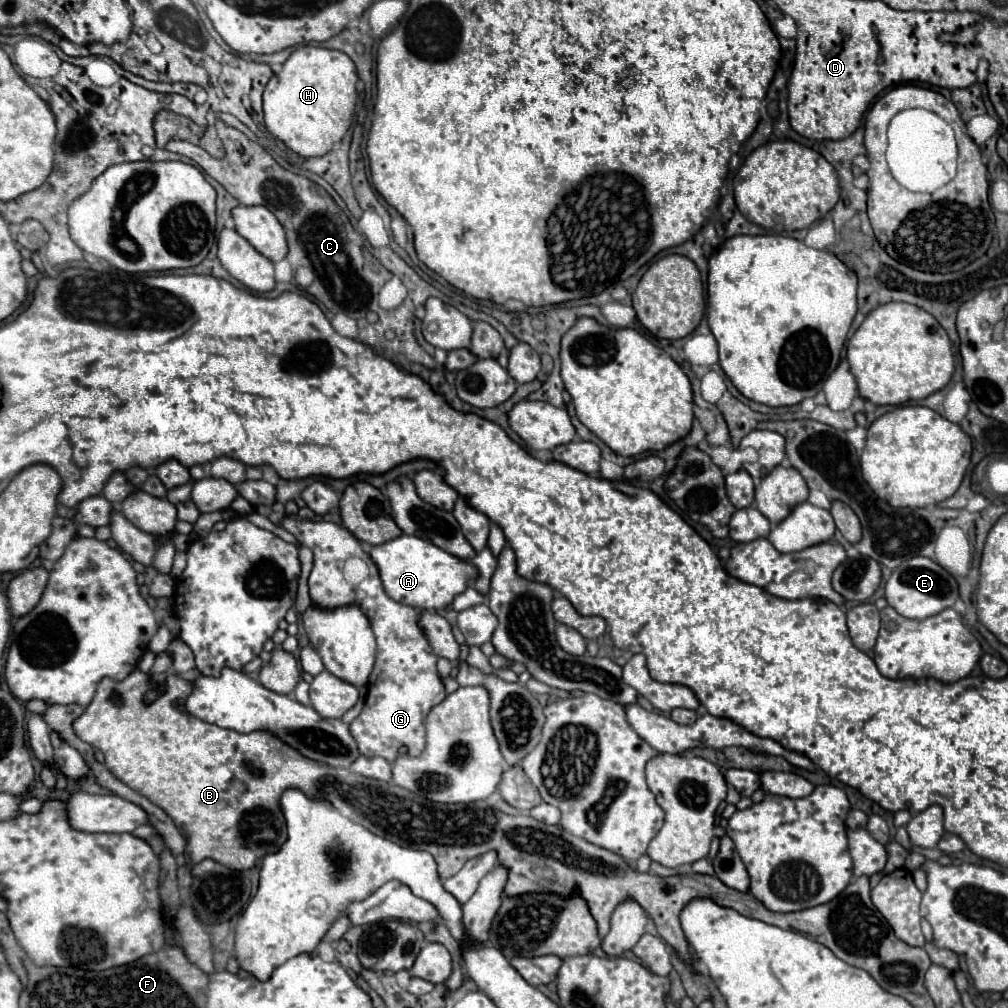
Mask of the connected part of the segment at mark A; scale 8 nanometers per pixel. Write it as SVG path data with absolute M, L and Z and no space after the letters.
M401 534L395 540L389 540L385 544L371 548L371 558L379 568L381 582L385 586L385 592L395 602L407 604L417 610L443 610L447 608L453 598L479 576L477 568L463 558L451 556L449 552L443 552L439 546L431 544L429 540Z

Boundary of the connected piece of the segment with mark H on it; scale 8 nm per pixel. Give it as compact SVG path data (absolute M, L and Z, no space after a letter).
M321 46L297 48L281 72L277 72L263 92L263 112L267 130L299 156L323 156L349 130L357 102L357 70L353 60Z

